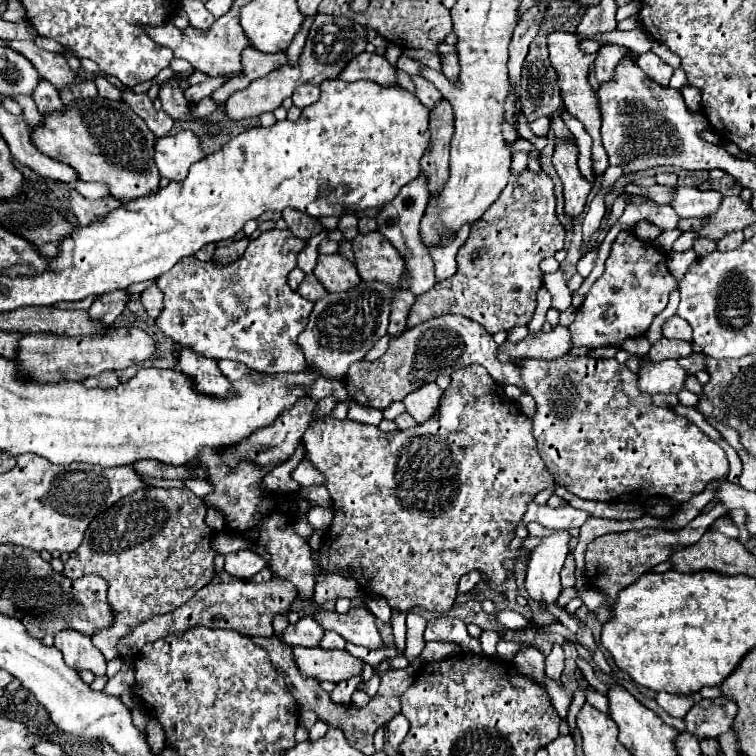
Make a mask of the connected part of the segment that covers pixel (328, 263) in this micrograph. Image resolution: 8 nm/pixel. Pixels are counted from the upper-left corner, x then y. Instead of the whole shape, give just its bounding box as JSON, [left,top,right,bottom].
[314,253,360,291]

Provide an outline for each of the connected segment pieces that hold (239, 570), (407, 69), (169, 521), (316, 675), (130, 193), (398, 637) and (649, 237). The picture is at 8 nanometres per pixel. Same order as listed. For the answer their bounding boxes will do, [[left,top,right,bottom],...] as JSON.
[[224,549,268,579],[396,55,418,75],[64,487,218,661],[292,647,362,683],[30,99,158,203],[392,613,406,653],[634,221,660,241]]

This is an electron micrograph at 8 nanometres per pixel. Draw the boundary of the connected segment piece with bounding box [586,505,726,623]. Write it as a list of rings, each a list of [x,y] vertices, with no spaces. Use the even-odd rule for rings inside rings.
[[[714,505],[714,509],[710,513],[700,513],[696,519],[690,521],[690,525],[686,525],[684,529],[678,529],[678,531],[640,529],[640,531],[624,531],[624,533],[606,533],[602,537],[596,537],[586,549],[586,577],[588,577],[588,581],[594,581],[594,579],[600,581],[600,583],[590,583],[590,585],[602,589],[610,597],[608,607],[602,607],[596,611],[598,621],[604,623],[608,619],[610,607],[620,589],[628,587],[634,579],[638,579],[642,573],[650,571],[654,565],[666,561],[672,549],[696,543],[702,537],[702,533],[714,523],[714,519],[720,515],[726,515],[726,509],[720,509],[718,505]]]

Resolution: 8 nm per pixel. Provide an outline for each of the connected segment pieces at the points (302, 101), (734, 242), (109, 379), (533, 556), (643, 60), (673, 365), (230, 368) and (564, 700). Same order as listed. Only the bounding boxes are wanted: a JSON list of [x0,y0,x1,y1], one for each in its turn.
[[292,85,320,109],[718,231,744,251],[84,371,120,387],[526,529,570,603],[636,51,674,85],[638,361,688,395],[218,361,250,381],[546,677,572,719]]

